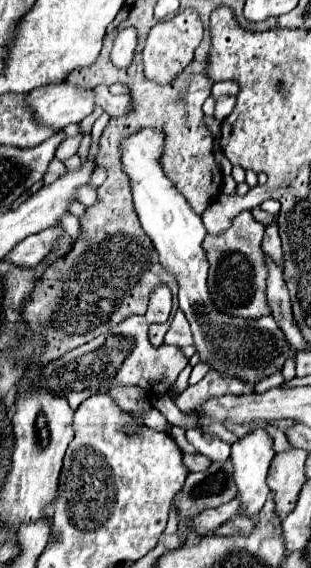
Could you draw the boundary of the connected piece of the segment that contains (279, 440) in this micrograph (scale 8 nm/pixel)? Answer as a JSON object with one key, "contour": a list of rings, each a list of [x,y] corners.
{"contour":[[[264,424],[264,430],[274,438],[274,450],[276,452],[284,452],[284,450],[290,448],[290,444],[288,444],[288,440],[286,440],[282,430],[278,430],[276,426],[270,426],[270,424]]]}

